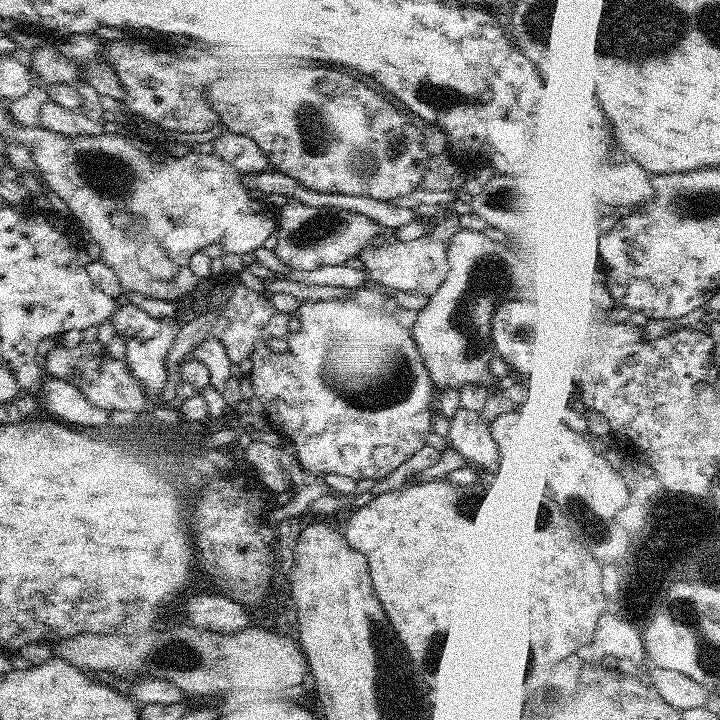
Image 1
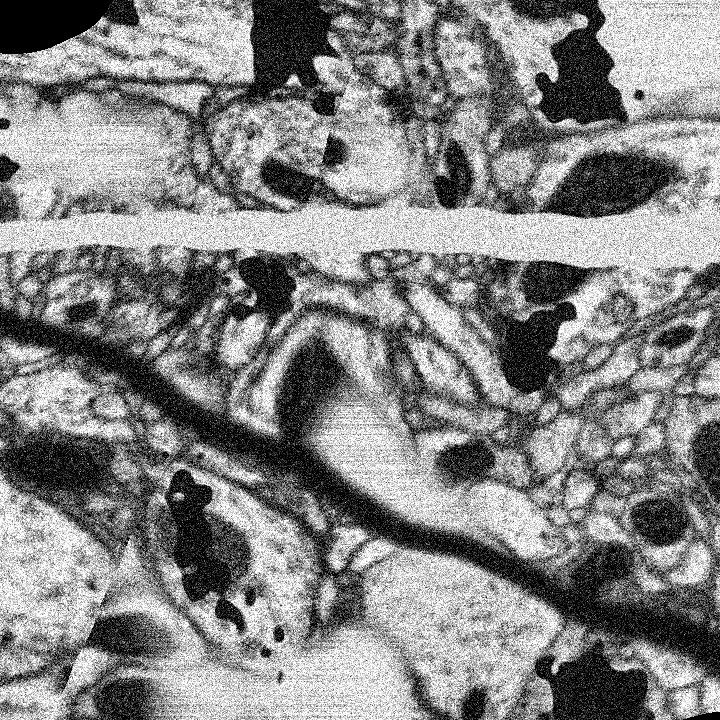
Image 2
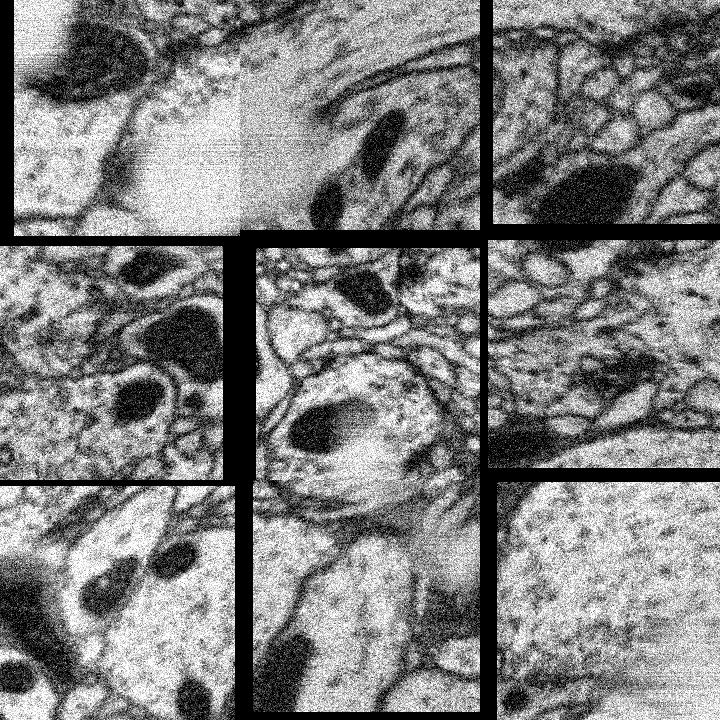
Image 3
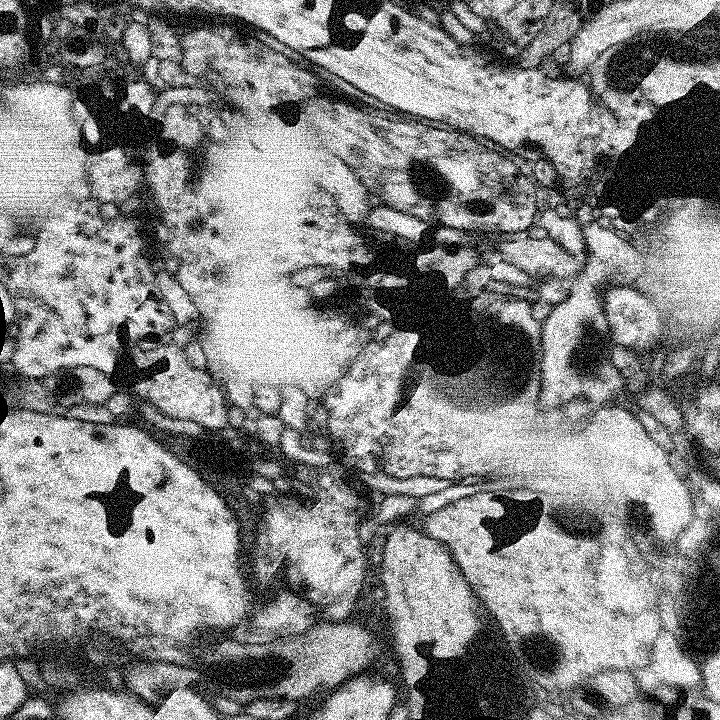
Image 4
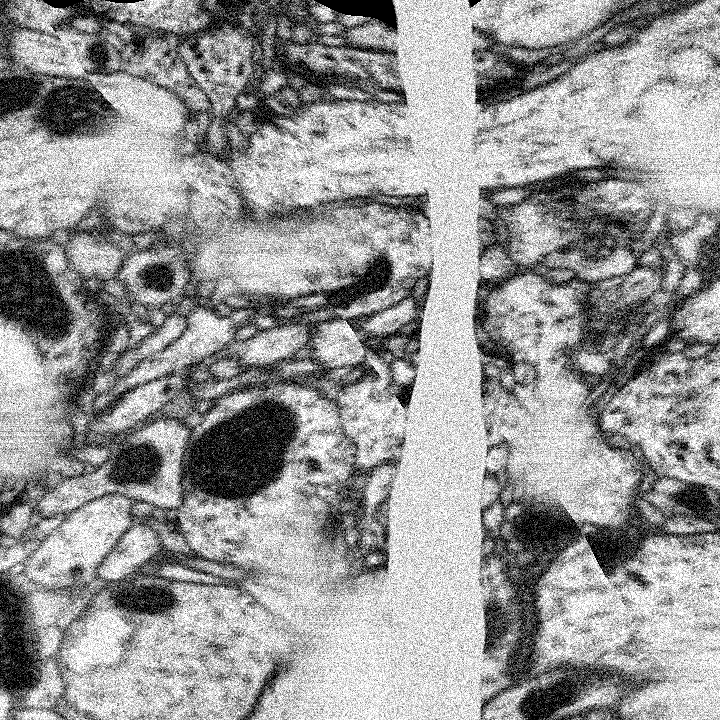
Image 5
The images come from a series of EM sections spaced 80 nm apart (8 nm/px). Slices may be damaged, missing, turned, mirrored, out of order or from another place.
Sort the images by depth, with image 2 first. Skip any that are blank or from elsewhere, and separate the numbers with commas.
2, 5, 4, 1, 3

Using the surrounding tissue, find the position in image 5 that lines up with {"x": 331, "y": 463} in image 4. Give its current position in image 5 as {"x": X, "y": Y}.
{"x": 339, "y": 529}

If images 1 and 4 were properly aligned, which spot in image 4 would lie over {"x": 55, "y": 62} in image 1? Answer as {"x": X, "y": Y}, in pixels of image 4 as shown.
{"x": 175, "y": 41}

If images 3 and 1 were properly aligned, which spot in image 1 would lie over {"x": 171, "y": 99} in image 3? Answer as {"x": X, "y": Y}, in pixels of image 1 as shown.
{"x": 513, "y": 55}

